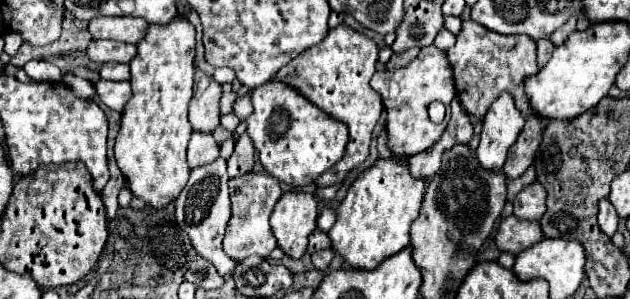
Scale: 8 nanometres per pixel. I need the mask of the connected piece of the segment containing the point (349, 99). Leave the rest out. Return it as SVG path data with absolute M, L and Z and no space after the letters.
M340 24L338 28L330 30L320 44L292 58L286 64L286 68L278 70L278 74L272 78L276 82L290 84L290 88L296 88L314 106L318 106L328 116L348 126L350 140L346 144L342 160L324 174L320 174L316 178L316 186L332 186L342 182L354 166L362 164L368 158L372 130L382 114L382 100L378 98L378 94L374 94L374 90L370 90L370 78L376 72L374 68L376 60L378 60L378 46L374 44L374 40L352 30L346 24Z

